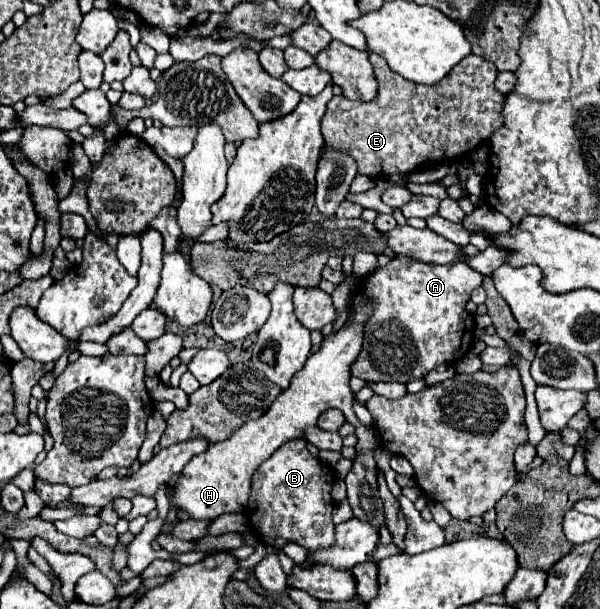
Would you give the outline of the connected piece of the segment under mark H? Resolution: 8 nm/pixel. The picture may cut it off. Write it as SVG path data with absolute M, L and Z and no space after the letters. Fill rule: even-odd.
M360 304L354 312L354 318L350 318L340 332L326 336L322 340L320 350L308 356L304 368L292 378L290 386L282 390L282 394L272 402L270 410L262 418L246 422L246 426L236 430L224 442L210 444L206 452L194 456L190 464L184 466L182 476L172 494L174 508L186 510L194 520L212 520L222 514L242 512L248 502L254 470L264 460L268 460L274 454L274 450L278 450L282 444L294 438L302 438L302 430L314 426L318 416L328 408L342 410L346 421L354 426L355 434L358 436L356 452L378 448L376 430L362 425L354 413L354 393L348 386L350 366L358 356L358 350L362 348L362 326L366 318L370 318L370 304Z

